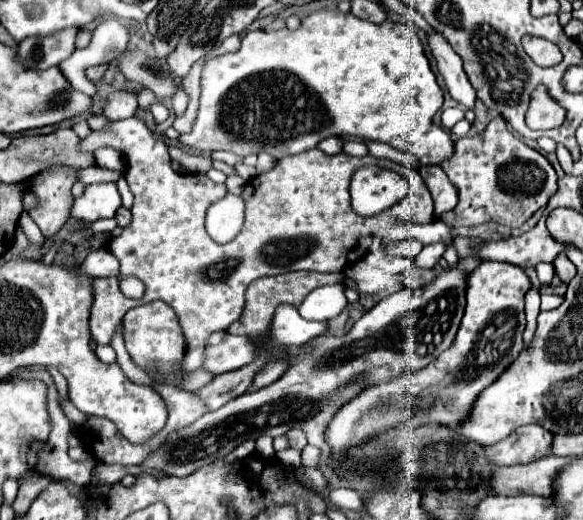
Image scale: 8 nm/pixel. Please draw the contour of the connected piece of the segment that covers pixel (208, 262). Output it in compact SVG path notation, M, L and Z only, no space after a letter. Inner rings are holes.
M122 119L122 121L110 121L102 131L90 129L90 133L80 139L80 151L94 155L96 149L100 147L118 147L118 151L126 159L126 181L130 185L130 191L134 193L134 205L132 205L132 223L122 231L120 237L110 241L110 253L120 261L120 275L134 275L138 277L146 293L142 299L128 299L120 291L120 279L118 277L98 277L94 279L94 305L92 305L92 315L90 315L90 333L92 339L98 345L108 345L116 325L122 321L128 309L132 309L132 303L150 303L150 301L164 301L168 303L182 325L186 345L188 349L202 347L206 345L206 339L210 333L216 329L228 329L244 309L244 291L246 287L258 279L258 277L268 277L268 275L278 275L278 273L288 273L288 271L298 271L298 269L314 269L314 271L342 271L348 263L360 261L368 249L370 241L378 235L382 235L388 227L390 221L408 221L408 223L430 223L432 221L432 211L434 203L430 197L428 187L424 185L420 173L416 169L410 169L406 165L386 161L386 159L376 159L372 155L366 157L350 157L346 153L340 155L326 155L320 149L310 149L292 157L284 157L276 161L276 165L266 173L260 173L246 181L242 199L246 201L246 223L242 225L242 231L236 235L236 239L220 245L206 235L204 229L204 215L206 209L222 199L226 195L226 185L216 185L212 183L206 175L180 175L172 169L170 165L170 155L168 147L164 141L156 141L148 127L140 119ZM364 165L378 165L384 169L392 169L400 173L408 185L410 193L404 197L404 201L396 203L388 211L376 215L376 217L360 217L352 211L350 207L350 179L356 169ZM178 261L186 261L184 269L178 269Z

